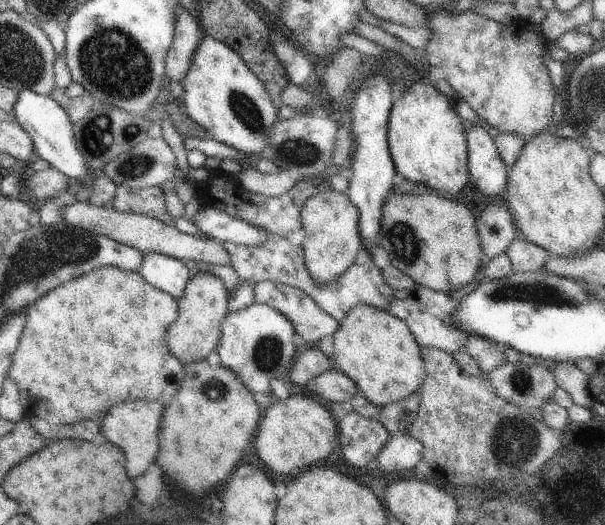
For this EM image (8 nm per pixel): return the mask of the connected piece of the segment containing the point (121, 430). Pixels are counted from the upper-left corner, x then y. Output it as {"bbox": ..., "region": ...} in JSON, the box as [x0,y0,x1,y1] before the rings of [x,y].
{"bbox":[102,400,166,478],"region":[[[165,400],[121,402],[118,406],[114,406],[108,412],[108,416],[102,420],[102,434],[106,438],[106,440],[102,441],[110,441],[125,452],[128,478],[142,476],[146,472],[146,468],[154,462],[159,448],[159,424],[166,402]]]}

